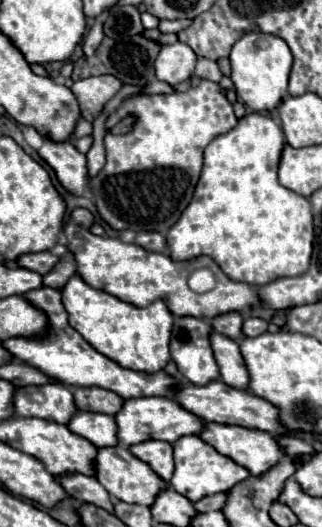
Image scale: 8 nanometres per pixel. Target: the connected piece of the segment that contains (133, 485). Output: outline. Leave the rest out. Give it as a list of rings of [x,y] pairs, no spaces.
[[[114,445],[114,447],[100,447],[94,459],[94,475],[102,483],[102,487],[118,501],[124,503],[140,503],[140,505],[152,505],[152,499],[156,497],[156,491],[164,487],[162,479],[156,479],[152,475],[152,469],[146,463],[140,463],[128,447]]]

